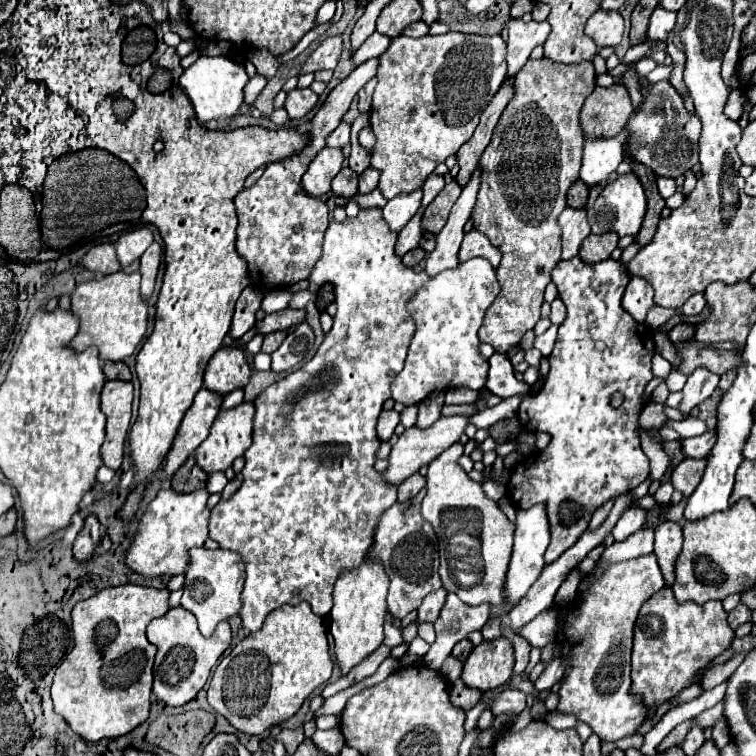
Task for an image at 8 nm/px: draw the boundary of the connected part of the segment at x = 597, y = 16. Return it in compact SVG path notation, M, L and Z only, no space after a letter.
M599 9L589 17L585 33L595 41L597 47L615 47L623 37L623 17L619 11Z

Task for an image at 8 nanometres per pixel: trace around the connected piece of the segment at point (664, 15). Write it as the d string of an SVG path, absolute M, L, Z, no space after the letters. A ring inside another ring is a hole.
M657 5L655 11L653 11L653 15L651 15L647 37L649 39L655 39L655 41L665 41L667 39L667 33L675 25L675 19L677 19L677 13L675 11L667 11L661 5Z

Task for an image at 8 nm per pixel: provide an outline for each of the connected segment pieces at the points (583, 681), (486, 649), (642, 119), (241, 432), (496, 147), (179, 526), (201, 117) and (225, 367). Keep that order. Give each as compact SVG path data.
M653 553L637 557L637 559L621 561L611 565L589 587L587 595L581 601L565 607L561 613L563 641L559 643L561 643L561 651L565 659L565 677L559 689L561 699L559 699L557 711L571 713L577 719L585 721L593 729L593 733L601 737L601 741L619 741L623 737L635 735L647 717L647 707L643 705L643 699L629 691L631 689L631 641L633 641L633 625L641 605L651 595L655 595L663 585L665 585L663 573Z
M507 637L483 641L465 661L461 681L467 687L489 691L507 683L513 675L513 645Z
M665 79L651 85L651 91L645 97L641 109L629 117L625 127L625 149L629 157L647 165L655 175L675 179L699 163L701 127L703 125L699 117L683 107L681 95L675 91L669 80Z
M245 401L241 405L237 405L235 409L227 409L227 411L219 411L215 423L211 425L211 433L209 437L195 449L195 461L197 465L207 473L215 473L215 471L225 471L227 467L233 465L233 461L237 457L241 457L245 453L245 449L251 445L251 431L253 431L253 417L255 417L255 405L253 401Z
M547 57L529 59L527 65L515 77L515 97L505 107L493 139L481 155L483 181L473 209L473 225L487 235L503 259L499 263L497 279L501 285L499 295L485 313L485 321L479 329L479 339L493 345L495 353L505 355L517 347L521 337L535 327L539 321L539 309L543 303L545 287L551 283L551 271L561 261L561 229L557 227L559 213L567 207L567 189L579 177L581 151L583 151L583 129L579 125L579 113L587 95L595 89L595 69L591 61L581 63L555 63Z
M171 487L159 491L159 495L149 503L139 531L133 537L133 545L125 557L125 563L147 577L153 575L181 575L187 565L187 551L191 547L203 547L209 537L209 509L207 509L207 489L193 493L175 493Z
M201 55L179 77L179 87L191 99L199 123L207 123L219 117L233 117L243 105L245 99L243 89L247 83L249 83L249 75L245 73L245 67L241 63L231 61L229 57L207 57L207 55Z
M221 347L209 361L205 371L205 387L215 393L231 393L237 387L245 387L251 369L245 353L239 347Z

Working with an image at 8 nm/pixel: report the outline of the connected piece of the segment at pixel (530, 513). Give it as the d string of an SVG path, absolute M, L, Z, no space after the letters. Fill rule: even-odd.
M535 503L527 509L517 509L513 555L511 555L511 563L509 563L509 571L507 571L507 579L505 579L507 603L501 605L501 607L493 607L491 617L499 617L501 613L507 613L509 609L513 609L543 571L543 565L545 565L543 563L543 553L549 545L549 521L547 521L547 509L545 507L547 505L543 505L543 503Z

